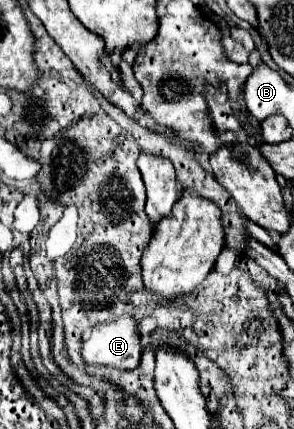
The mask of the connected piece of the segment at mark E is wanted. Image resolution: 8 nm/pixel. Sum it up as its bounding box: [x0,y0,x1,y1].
[83,315,141,371]

